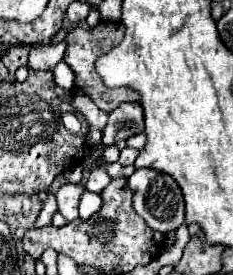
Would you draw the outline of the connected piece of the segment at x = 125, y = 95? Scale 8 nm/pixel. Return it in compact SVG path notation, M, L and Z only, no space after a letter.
M100 23L100 25L96 25L94 29L80 29L80 27L76 27L76 29L72 29L70 33L68 33L68 37L66 37L66 41L68 41L68 51L66 51L66 57L64 57L64 61L72 67L72 71L76 73L76 87L80 87L102 111L106 111L106 113L110 113L110 111L114 111L122 101L130 101L130 103L136 103L138 101L138 93L134 91L134 89L130 89L130 87L120 87L120 89L108 89L106 85L104 85L104 81L98 77L98 73L96 73L96 69L94 69L94 61L100 57L100 55L106 55L110 49L114 49L120 41L122 41L122 37L124 37L124 31L126 31L126 27L122 25L122 23Z

